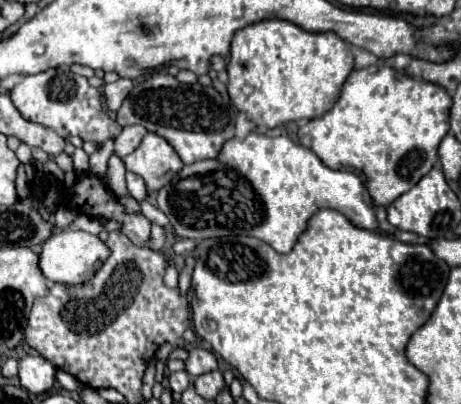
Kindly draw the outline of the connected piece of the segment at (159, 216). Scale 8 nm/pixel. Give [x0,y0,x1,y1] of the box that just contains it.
[140,201,168,227]

